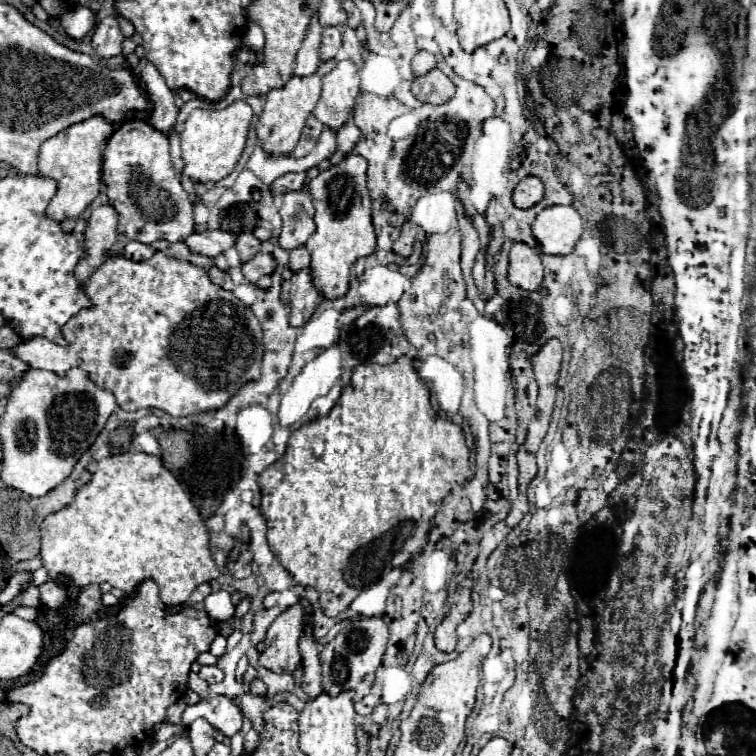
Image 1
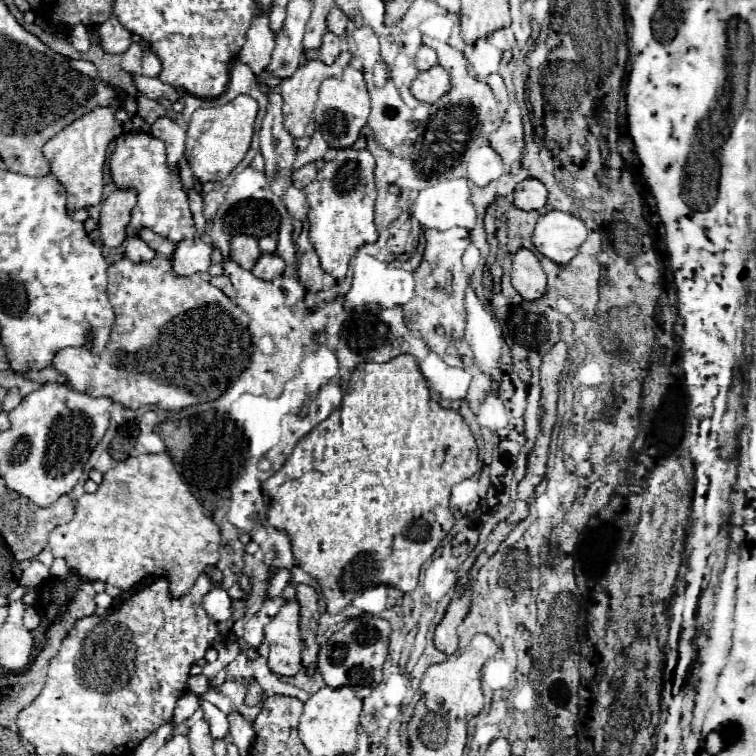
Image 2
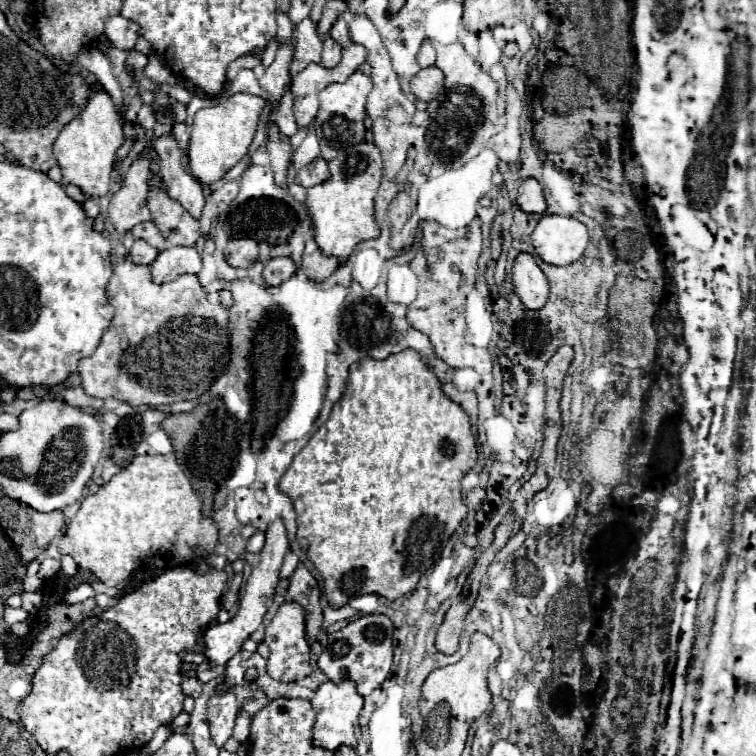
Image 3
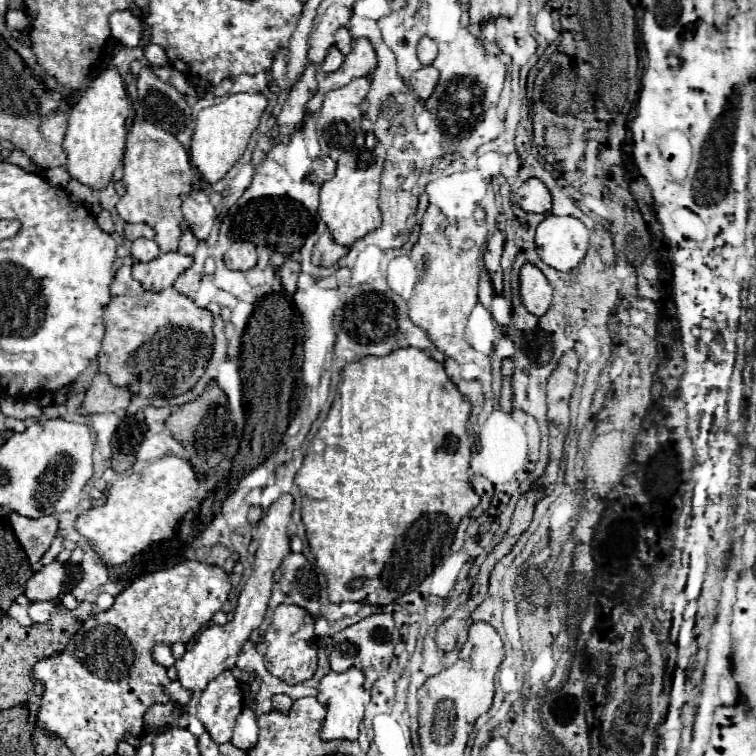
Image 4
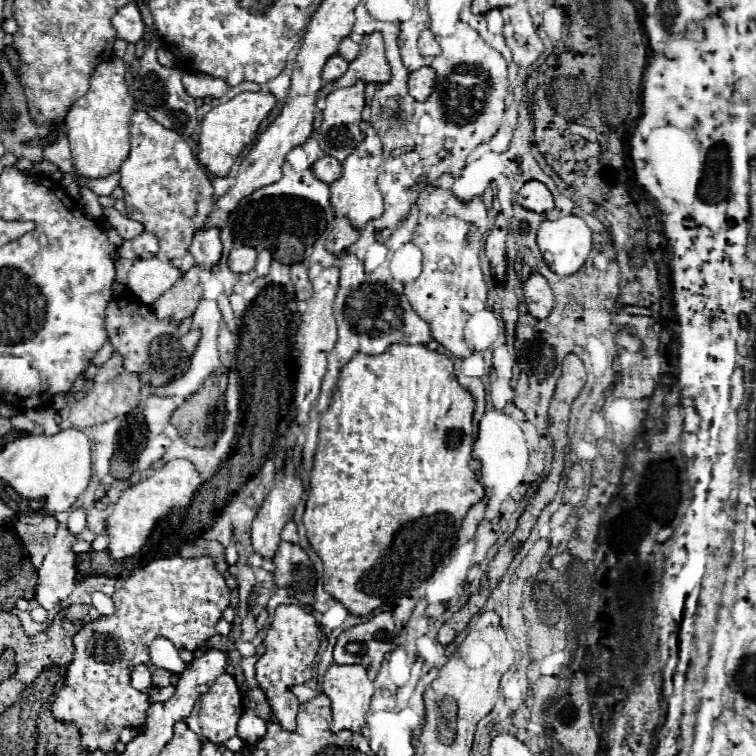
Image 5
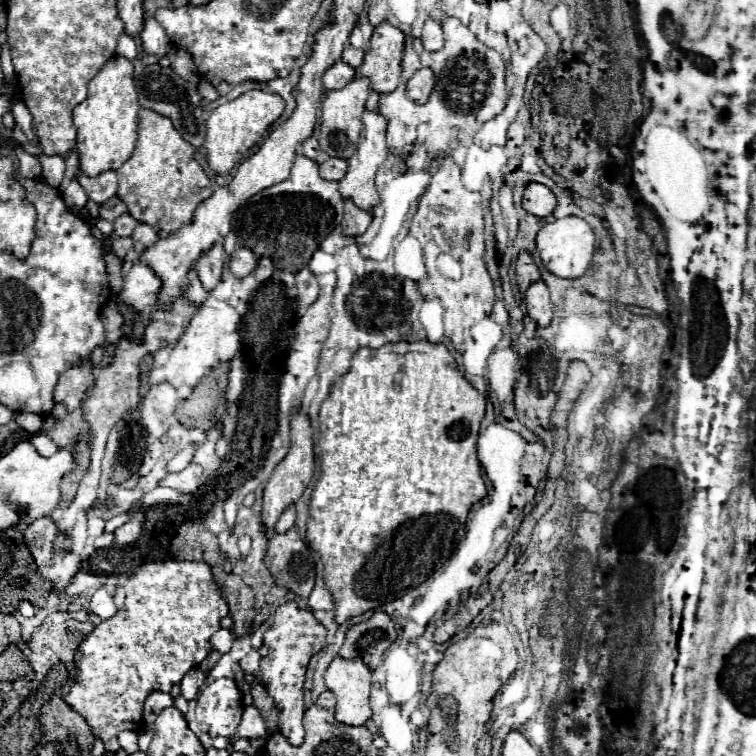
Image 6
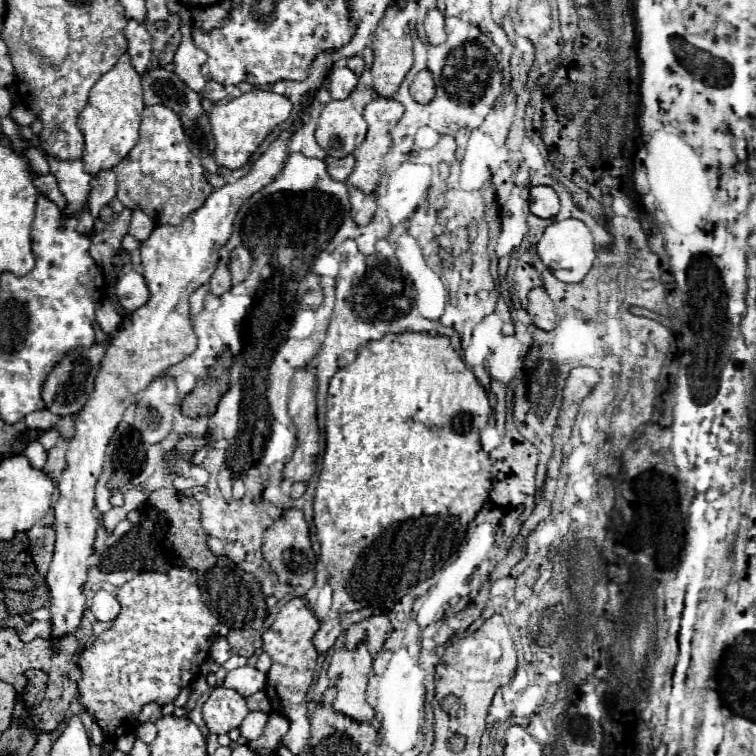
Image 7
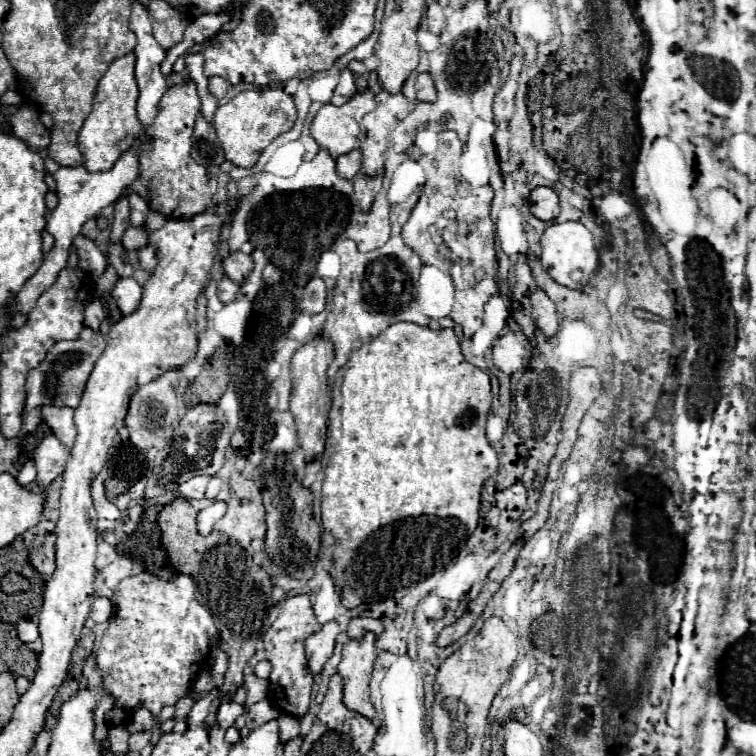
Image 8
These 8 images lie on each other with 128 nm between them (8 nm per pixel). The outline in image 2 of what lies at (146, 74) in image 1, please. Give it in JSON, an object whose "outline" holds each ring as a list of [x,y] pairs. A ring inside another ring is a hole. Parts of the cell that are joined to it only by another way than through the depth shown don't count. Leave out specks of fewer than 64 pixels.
{"outline":[[[162,116],[158,118],[152,126],[150,126],[150,134],[160,138],[164,144],[166,144],[166,154],[168,154],[168,164],[174,172],[176,170],[176,164],[178,160],[182,158],[184,154],[184,140],[186,140],[186,130],[174,122],[170,116]]]}

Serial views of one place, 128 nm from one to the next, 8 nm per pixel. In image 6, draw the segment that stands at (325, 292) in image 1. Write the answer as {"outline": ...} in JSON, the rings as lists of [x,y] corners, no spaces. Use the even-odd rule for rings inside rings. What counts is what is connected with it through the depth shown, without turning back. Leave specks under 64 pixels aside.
{"outline":[[[366,110],[362,114],[362,122],[364,122],[364,128],[362,128],[362,134],[360,134],[358,148],[352,154],[352,158],[348,160],[346,176],[338,182],[338,192],[342,194],[344,200],[352,200],[358,208],[372,210],[380,202],[380,196],[374,188],[374,174],[376,174],[378,166],[386,160],[386,154],[388,154],[388,148],[386,148],[386,118],[378,112]]]}

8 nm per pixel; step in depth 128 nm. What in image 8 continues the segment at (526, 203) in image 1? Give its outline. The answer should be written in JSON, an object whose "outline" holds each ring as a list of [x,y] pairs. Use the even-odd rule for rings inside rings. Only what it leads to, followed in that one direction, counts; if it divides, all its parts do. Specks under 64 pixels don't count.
{"outline":[[[538,186],[530,194],[530,212],[540,220],[556,220],[560,214],[558,194],[554,188]]]}

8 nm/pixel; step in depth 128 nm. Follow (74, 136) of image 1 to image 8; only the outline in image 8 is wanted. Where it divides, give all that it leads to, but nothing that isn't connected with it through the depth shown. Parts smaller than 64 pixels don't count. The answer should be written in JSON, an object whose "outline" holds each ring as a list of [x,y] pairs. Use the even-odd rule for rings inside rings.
{"outline":[[[126,54],[110,64],[106,74],[100,78],[94,92],[94,106],[84,126],[78,132],[78,146],[84,156],[84,166],[90,172],[110,170],[114,162],[132,148],[140,134],[140,120],[136,116],[138,86],[134,78],[134,54]]]}

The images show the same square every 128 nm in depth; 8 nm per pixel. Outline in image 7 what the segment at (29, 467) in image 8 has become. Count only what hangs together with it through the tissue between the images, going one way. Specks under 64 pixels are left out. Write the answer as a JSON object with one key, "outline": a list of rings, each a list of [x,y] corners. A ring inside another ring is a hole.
{"outline":[[[36,440],[36,442],[30,442],[30,444],[28,444],[28,448],[24,450],[24,454],[30,458],[32,466],[36,466],[36,468],[42,468],[42,466],[46,464],[46,458],[48,458],[46,448],[44,448],[38,440]]]}

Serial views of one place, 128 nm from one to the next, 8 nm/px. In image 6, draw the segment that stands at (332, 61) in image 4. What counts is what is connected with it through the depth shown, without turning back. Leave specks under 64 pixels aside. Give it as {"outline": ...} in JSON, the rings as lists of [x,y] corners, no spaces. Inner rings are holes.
{"outline":[[[336,62],[324,72],[322,82],[326,90],[338,90],[344,88],[352,78],[354,78],[354,68],[348,66],[346,62]]]}

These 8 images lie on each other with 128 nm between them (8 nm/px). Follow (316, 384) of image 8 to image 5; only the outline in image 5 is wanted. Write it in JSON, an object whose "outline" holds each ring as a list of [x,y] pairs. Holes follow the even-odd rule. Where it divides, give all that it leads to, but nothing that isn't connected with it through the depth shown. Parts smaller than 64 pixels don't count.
{"outline":[[[288,458],[284,470],[276,474],[274,486],[272,486],[270,494],[266,496],[266,500],[262,502],[262,506],[260,506],[260,510],[254,518],[254,524],[252,524],[252,546],[262,558],[268,558],[268,560],[274,558],[274,554],[278,550],[278,544],[280,544],[280,532],[282,532],[284,524],[288,520],[292,520],[294,506],[300,502],[302,492],[304,492],[304,488],[302,488],[302,482],[300,482],[298,474],[296,474],[296,466],[292,466],[292,462]]]}

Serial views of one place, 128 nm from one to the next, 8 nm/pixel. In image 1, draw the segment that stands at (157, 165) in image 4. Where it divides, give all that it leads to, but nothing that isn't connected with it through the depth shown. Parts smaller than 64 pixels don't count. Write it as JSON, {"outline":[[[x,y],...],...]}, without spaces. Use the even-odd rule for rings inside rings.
{"outline":[[[104,204],[100,208],[92,210],[92,214],[88,218],[88,226],[84,230],[86,254],[76,264],[76,270],[74,270],[74,276],[76,276],[76,282],[80,288],[106,260],[108,250],[112,248],[112,244],[116,240],[116,224],[118,224],[118,214],[110,204]]]}

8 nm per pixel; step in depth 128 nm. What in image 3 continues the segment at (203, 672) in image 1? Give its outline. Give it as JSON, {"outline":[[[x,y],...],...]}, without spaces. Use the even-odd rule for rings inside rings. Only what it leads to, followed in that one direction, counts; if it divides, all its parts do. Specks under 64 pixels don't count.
{"outline":[[[186,678],[184,684],[182,684],[182,690],[184,690],[186,696],[198,698],[202,694],[202,682],[198,678]]]}

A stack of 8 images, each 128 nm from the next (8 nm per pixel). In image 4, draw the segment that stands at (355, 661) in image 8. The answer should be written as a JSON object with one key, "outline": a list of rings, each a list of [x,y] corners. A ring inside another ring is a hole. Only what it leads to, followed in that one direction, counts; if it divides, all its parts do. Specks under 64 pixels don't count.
{"outline":[[[356,668],[346,670],[346,672],[330,672],[320,680],[318,686],[318,702],[322,702],[326,706],[326,718],[322,722],[322,740],[356,740],[358,738],[358,728],[364,716],[364,708],[370,702],[370,692],[364,690],[364,674]]]}

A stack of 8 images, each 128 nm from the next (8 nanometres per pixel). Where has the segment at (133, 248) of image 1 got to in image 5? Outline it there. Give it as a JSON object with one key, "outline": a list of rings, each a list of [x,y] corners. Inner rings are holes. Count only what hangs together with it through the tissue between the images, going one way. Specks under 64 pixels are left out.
{"outline":[[[142,232],[140,236],[136,236],[132,240],[132,246],[138,258],[152,258],[158,254],[158,238],[148,232]]]}

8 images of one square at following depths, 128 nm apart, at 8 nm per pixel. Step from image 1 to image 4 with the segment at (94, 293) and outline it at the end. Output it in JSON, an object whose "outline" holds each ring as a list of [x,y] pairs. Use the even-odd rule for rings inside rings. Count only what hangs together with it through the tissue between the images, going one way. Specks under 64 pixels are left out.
{"outline":[[[132,266],[118,268],[110,284],[112,302],[104,310],[106,334],[98,352],[98,370],[108,374],[114,386],[128,388],[136,396],[170,398],[188,392],[204,374],[212,354],[212,312],[194,304],[174,286],[162,292],[146,290],[132,278]]]}

